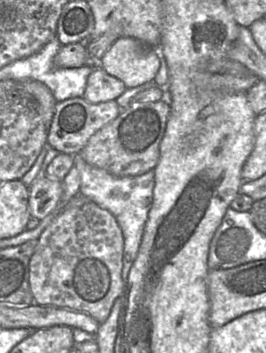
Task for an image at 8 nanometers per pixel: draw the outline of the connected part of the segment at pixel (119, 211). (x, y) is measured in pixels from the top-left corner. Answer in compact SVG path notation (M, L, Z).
M80 155L74 156L74 166L81 177L79 195L109 211L122 231L124 246L121 276L126 284L131 266L137 257L148 213L153 203L155 172L150 170L142 175L117 177L106 170L88 164Z

